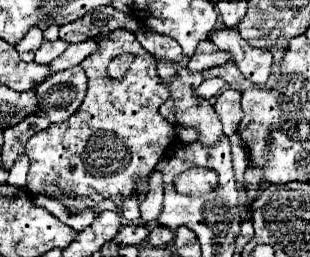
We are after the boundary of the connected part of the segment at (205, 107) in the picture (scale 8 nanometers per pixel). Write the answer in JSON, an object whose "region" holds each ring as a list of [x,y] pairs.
{"region":[[[229,62],[229,64],[223,64],[219,68],[213,68],[213,70],[207,70],[207,72],[189,72],[187,68],[179,68],[177,66],[177,76],[173,76],[167,86],[171,90],[171,98],[167,102],[161,104],[159,112],[163,118],[167,118],[171,124],[179,124],[179,126],[193,126],[199,130],[199,140],[203,144],[215,144],[215,140],[219,140],[219,136],[223,136],[223,130],[221,130],[221,124],[219,124],[219,116],[217,112],[213,110],[213,106],[209,106],[207,100],[199,100],[193,90],[205,80],[205,78],[223,78],[223,80],[245,80],[245,76]]]}

